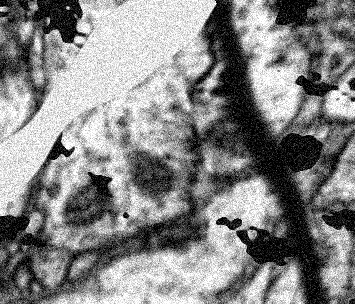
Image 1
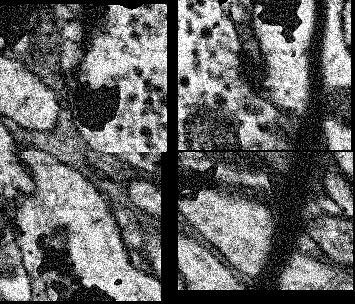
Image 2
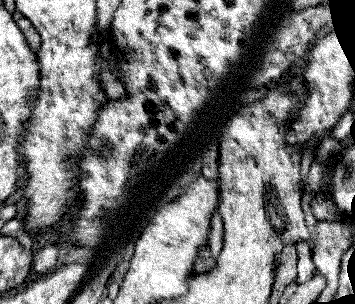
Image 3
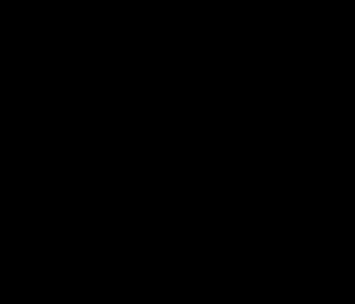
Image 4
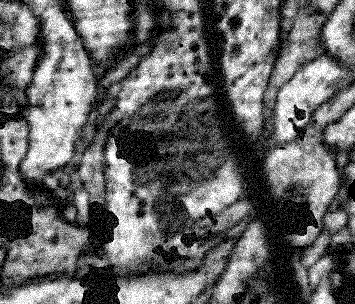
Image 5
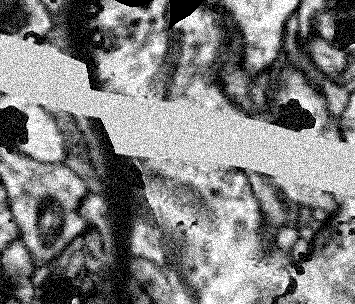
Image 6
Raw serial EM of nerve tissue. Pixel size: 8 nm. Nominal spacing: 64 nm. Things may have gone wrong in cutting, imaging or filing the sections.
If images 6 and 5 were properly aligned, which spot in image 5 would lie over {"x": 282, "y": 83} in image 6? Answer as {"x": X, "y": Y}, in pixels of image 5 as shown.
{"x": 84, "y": 78}

